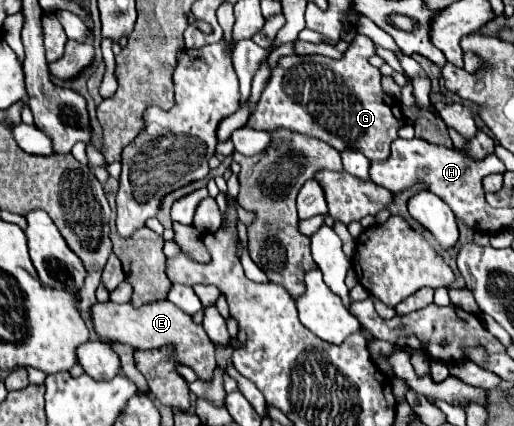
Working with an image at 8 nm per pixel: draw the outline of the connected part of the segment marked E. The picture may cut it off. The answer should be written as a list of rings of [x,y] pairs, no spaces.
[[[162,300],[162,302],[150,302],[148,306],[132,306],[130,302],[126,304],[114,304],[114,302],[96,302],[90,310],[90,322],[102,342],[120,342],[128,344],[134,350],[148,350],[148,348],[160,348],[172,344],[176,348],[176,356],[180,362],[190,366],[200,380],[210,380],[212,372],[216,368],[214,360],[214,344],[208,338],[206,330],[198,324],[192,322],[192,318],[176,308],[172,302]]]

